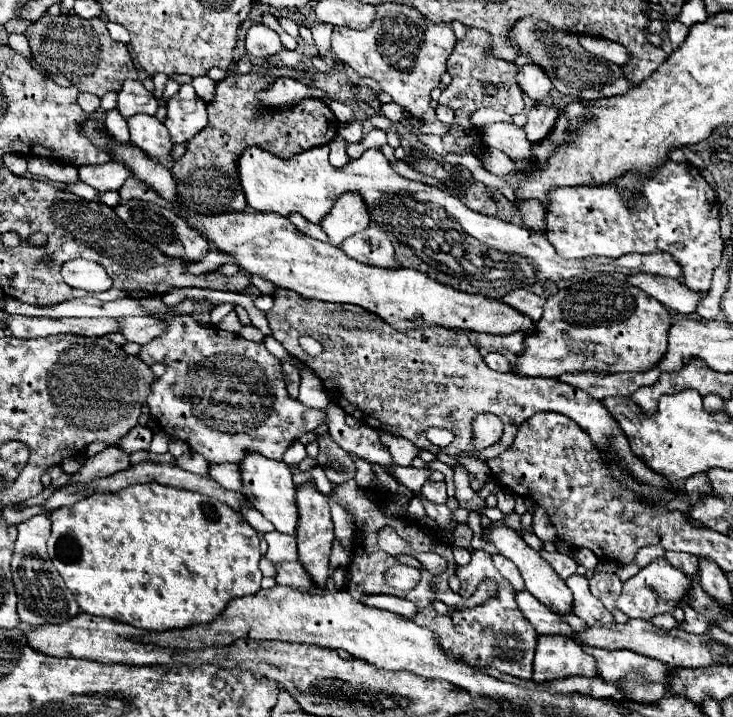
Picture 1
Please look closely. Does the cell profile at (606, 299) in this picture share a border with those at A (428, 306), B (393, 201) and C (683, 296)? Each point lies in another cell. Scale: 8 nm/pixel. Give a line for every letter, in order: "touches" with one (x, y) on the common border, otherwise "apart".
A: touches (534, 332)
B: touches (602, 274)
C: touches (648, 294)

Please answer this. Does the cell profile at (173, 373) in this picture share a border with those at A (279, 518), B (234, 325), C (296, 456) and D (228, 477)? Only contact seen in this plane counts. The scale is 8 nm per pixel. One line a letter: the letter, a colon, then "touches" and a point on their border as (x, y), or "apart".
A: touches (258, 453)
B: touches (226, 330)
C: touches (287, 448)
D: touches (223, 462)

